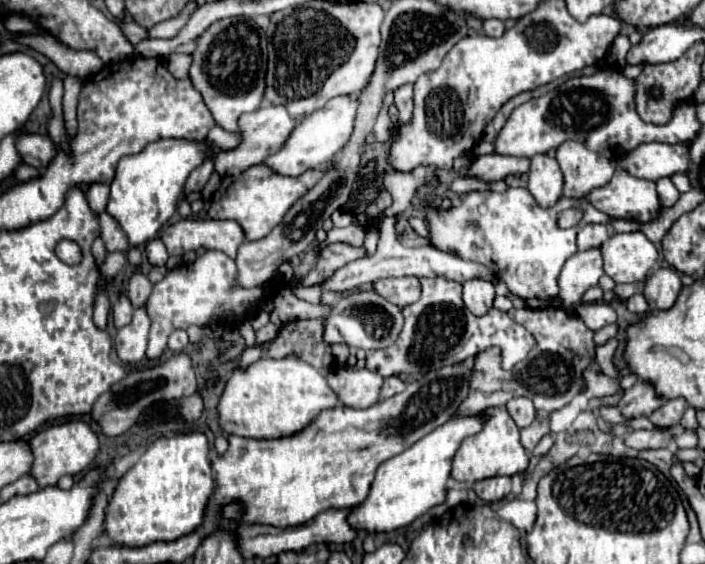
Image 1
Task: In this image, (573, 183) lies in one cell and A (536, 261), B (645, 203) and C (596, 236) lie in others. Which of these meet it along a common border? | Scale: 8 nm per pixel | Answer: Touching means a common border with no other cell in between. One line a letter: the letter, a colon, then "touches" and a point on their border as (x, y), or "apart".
A: touches (573, 197)
B: touches (604, 185)
C: apart

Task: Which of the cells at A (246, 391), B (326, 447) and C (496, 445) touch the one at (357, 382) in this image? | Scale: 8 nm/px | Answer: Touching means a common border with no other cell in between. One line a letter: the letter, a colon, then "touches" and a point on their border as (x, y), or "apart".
A: touches (332, 389)
B: touches (359, 408)
C: apart

